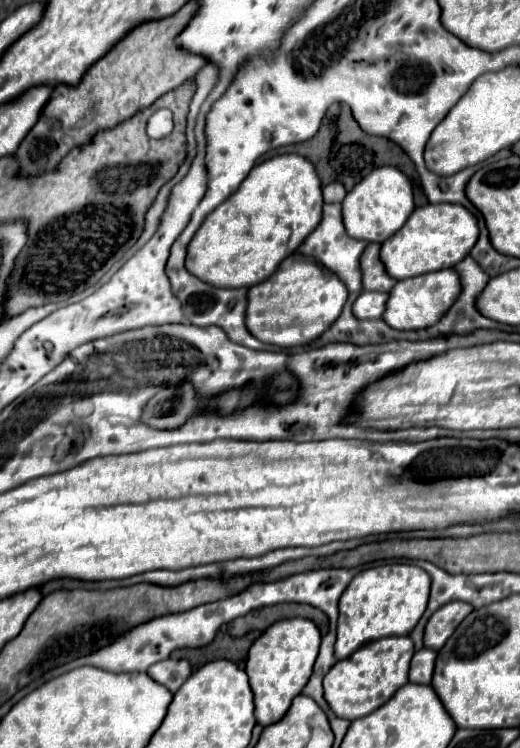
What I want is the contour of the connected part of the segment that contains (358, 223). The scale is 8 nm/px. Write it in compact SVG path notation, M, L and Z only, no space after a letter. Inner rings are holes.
M394 166L374 168L346 194L342 202L342 218L346 234L350 234L350 238L364 242L384 242L404 226L412 210L414 210L412 184L406 178L406 174L402 174Z

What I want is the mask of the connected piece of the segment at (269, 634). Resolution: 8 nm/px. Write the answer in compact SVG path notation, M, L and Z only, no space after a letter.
M306 618L278 620L252 642L246 658L246 674L256 698L254 716L260 726L270 726L288 712L292 700L302 692L312 674L318 648L320 630Z

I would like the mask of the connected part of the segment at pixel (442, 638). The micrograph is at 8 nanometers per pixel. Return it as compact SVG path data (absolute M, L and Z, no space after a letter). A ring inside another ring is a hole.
M450 602L444 608L436 610L424 630L424 646L432 650L440 650L446 640L454 634L458 624L472 612L474 608L468 606L466 602Z

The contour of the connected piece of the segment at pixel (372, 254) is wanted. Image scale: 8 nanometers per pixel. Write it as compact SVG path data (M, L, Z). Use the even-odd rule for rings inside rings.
M368 244L362 258L360 258L360 268L362 268L362 288L364 290L376 290L376 292L390 292L396 280L392 280L384 264L380 262L380 244Z

